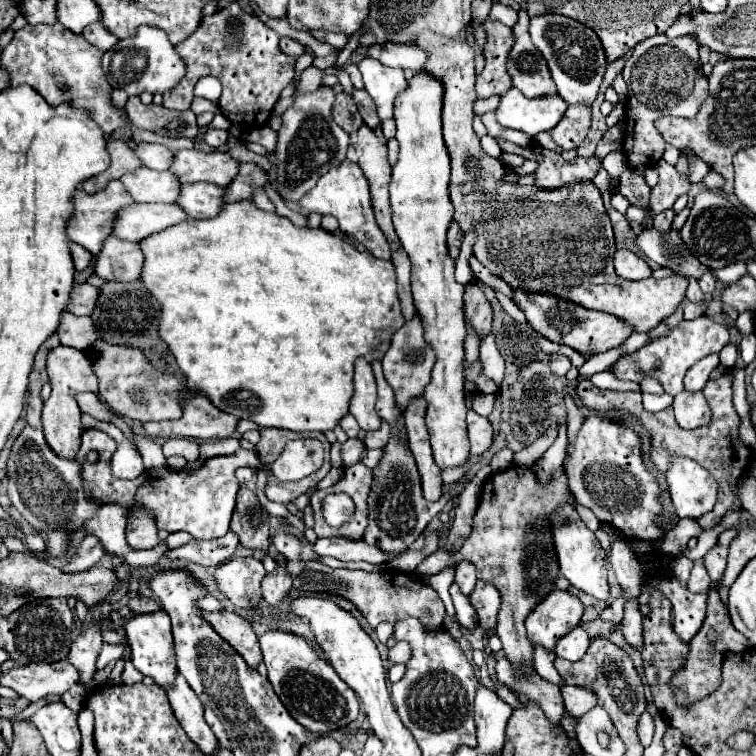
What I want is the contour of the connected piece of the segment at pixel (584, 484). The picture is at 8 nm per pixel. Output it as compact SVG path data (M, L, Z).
M590 415L576 437L572 457L566 463L570 491L600 521L608 521L624 537L660 537L662 507L658 503L658 483L646 471L640 457L638 435L614 421Z

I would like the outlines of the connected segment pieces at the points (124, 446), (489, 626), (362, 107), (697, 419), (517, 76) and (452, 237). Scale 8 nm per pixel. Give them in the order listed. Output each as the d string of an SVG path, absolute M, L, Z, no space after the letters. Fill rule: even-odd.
M82 413L81 422L85 429L101 430L116 439L117 451L112 457L112 475L116 479L136 479L144 471L142 455L132 445L128 445L128 441L124 439L124 435L120 433L118 427L114 427L111 423L94 419L85 413Z
M476 581L474 591L470 593L470 603L478 613L478 625L484 631L496 629L496 615L500 609L500 593L494 585L488 585L484 581Z
M354 89L352 97L354 97L354 103L358 105L358 111L360 111L364 123L366 123L370 129L376 129L376 127L380 125L380 119L378 119L378 115L376 115L376 105L374 105L372 97L368 95L368 91L366 91L366 89Z
M686 389L674 397L674 413L676 421L684 429L698 429L708 425L710 409L704 399L704 393L688 393Z
M520 9L518 23L514 25L516 43L508 59L508 73L512 75L512 83L526 97L544 97L544 95L558 93L542 53L530 41L528 21L530 21L528 13Z
M452 221L450 227L448 227L448 253L450 253L452 259L454 259L454 245L456 245L456 243L462 243L462 239L464 239L462 229Z

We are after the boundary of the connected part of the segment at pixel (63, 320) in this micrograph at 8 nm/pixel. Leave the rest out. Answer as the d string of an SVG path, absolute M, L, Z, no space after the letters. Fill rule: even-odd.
M72 313L60 315L60 325L56 331L62 345L76 347L80 351L90 349L96 343L96 331L90 317L78 317Z

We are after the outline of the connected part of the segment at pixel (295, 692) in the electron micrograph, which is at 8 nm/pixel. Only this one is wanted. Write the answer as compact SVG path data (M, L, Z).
M266 631L266 633L258 635L258 643L260 643L262 655L264 655L264 663L268 667L268 681L272 683L276 695L280 697L280 701L284 703L288 713L300 725L304 725L304 729L308 729L312 733L328 733L334 729L348 727L358 717L356 693L334 673L334 669L328 661L318 657L318 653L308 645L308 641L304 637L286 633L286 631Z

